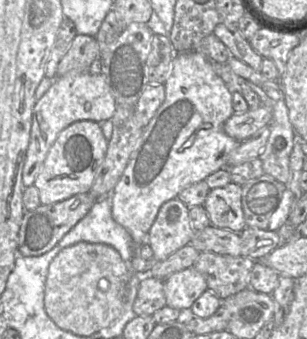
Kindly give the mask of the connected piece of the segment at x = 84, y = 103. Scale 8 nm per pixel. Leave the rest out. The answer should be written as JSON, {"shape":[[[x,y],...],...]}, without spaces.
{"shape":[[[97,70],[71,73],[57,77],[46,93],[36,101],[33,109],[30,140],[22,171],[24,187],[34,184],[46,155],[58,134],[74,122],[90,120],[104,122],[111,120],[116,110],[116,102],[102,74]]]}

